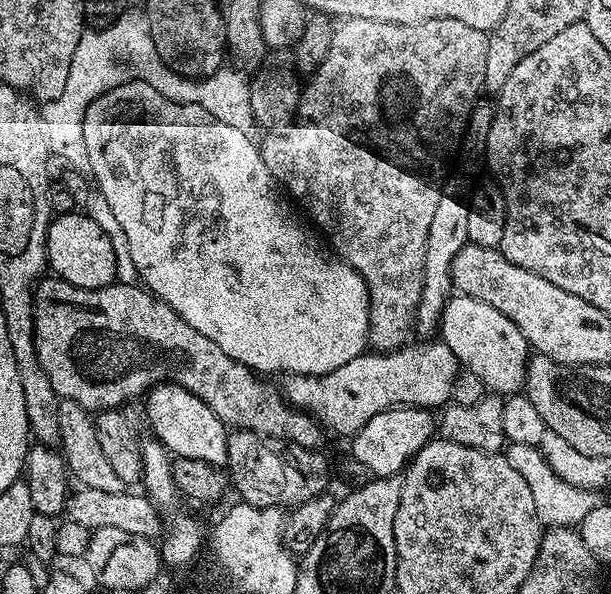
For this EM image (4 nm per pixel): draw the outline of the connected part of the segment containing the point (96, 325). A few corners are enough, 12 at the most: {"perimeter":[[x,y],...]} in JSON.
{"perimeter":[[143,287],[34,289],[61,400],[120,409],[158,384],[229,429],[326,432]]}

